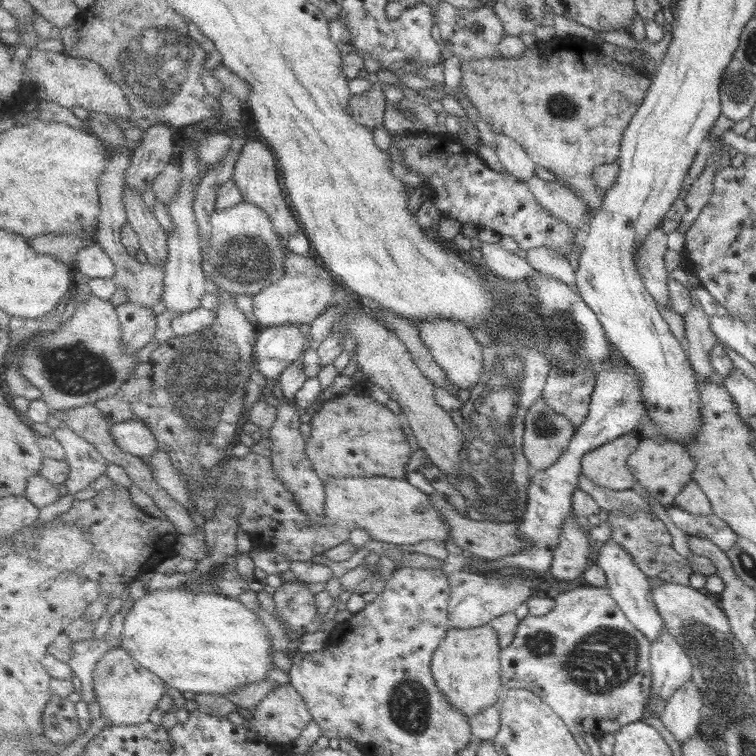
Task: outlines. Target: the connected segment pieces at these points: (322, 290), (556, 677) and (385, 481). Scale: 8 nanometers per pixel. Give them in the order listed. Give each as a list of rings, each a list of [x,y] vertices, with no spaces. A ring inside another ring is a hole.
[[[288,252],[287,273],[260,294],[253,295],[253,312],[258,318],[259,329],[289,324],[298,326],[312,324],[335,302],[336,288],[334,285],[339,282],[340,280],[328,268],[318,264],[314,258]]]
[[[582,584],[581,587],[560,593],[555,599],[557,600],[557,605],[550,614],[545,614],[544,616],[528,614],[528,616],[521,621],[519,633],[515,641],[511,646],[503,649],[503,684],[506,686],[506,689],[528,689],[539,694],[550,706],[554,707],[554,710],[556,710],[558,714],[563,716],[574,734],[581,734],[582,736],[586,733],[594,733],[599,738],[606,736],[606,734],[614,734],[624,725],[640,721],[642,714],[644,714],[644,708],[646,708],[648,698],[652,692],[652,674],[651,665],[649,664],[651,642],[644,636],[644,633],[639,627],[636,627],[634,623],[627,618],[627,615],[624,614],[624,610],[619,606],[619,603],[615,601],[606,587]]]
[[[348,477],[331,478],[327,484],[327,509],[326,520],[330,520],[336,526],[348,526],[350,530],[368,530],[374,539],[391,542],[397,545],[420,544],[424,540],[438,540],[447,542],[452,528],[448,526],[442,510],[433,503],[431,494],[422,492],[408,479],[390,477]]]

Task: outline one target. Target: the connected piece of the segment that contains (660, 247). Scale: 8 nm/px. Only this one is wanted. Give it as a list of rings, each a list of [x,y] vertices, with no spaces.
[[[658,227],[651,230],[644,239],[643,245],[638,245],[635,261],[644,286],[652,298],[655,298],[655,302],[673,309],[667,289],[670,278],[664,260],[666,249],[668,249],[666,242],[667,234],[664,234],[664,231]]]

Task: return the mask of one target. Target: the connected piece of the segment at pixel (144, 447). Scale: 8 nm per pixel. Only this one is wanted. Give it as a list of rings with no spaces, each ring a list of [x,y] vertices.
[[[142,419],[114,424],[112,431],[119,447],[129,454],[150,458],[160,448],[156,433]]]

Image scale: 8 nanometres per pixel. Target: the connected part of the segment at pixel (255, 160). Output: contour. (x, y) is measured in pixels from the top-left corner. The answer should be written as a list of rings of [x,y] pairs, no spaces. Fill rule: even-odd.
[[[246,141],[242,149],[242,154],[237,162],[234,180],[244,193],[245,200],[267,210],[279,233],[284,238],[296,234],[302,228],[302,222],[298,222],[298,216],[294,216],[294,212],[290,210],[290,202],[284,196],[284,190],[282,190],[282,184],[280,184],[278,162],[276,162],[277,156],[274,156],[274,152],[260,141]]]

